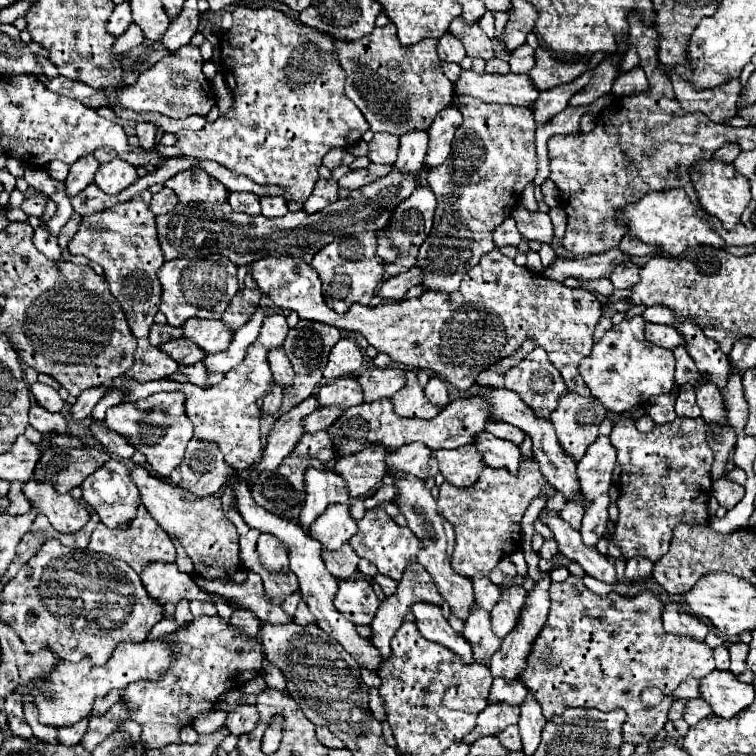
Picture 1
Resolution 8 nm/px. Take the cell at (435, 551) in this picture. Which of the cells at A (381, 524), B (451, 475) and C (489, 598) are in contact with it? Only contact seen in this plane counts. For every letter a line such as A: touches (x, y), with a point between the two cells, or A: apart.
A: touches (419, 540)
B: apart
C: touches (472, 589)

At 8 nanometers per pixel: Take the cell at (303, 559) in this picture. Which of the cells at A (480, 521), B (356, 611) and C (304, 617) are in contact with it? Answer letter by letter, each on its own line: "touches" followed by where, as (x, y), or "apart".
A: apart
B: touches (338, 610)
C: touches (309, 610)

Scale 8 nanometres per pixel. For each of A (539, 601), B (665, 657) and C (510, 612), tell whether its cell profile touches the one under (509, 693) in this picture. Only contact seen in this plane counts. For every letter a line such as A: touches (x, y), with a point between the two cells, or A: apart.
A: touches (505, 679)
B: touches (523, 683)
C: apart

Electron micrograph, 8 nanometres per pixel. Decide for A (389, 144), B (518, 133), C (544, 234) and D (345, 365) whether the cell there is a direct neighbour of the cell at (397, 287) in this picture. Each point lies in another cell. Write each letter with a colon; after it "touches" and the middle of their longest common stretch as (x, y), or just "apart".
A: apart
B: touches (422, 273)
C: apart
D: apart

